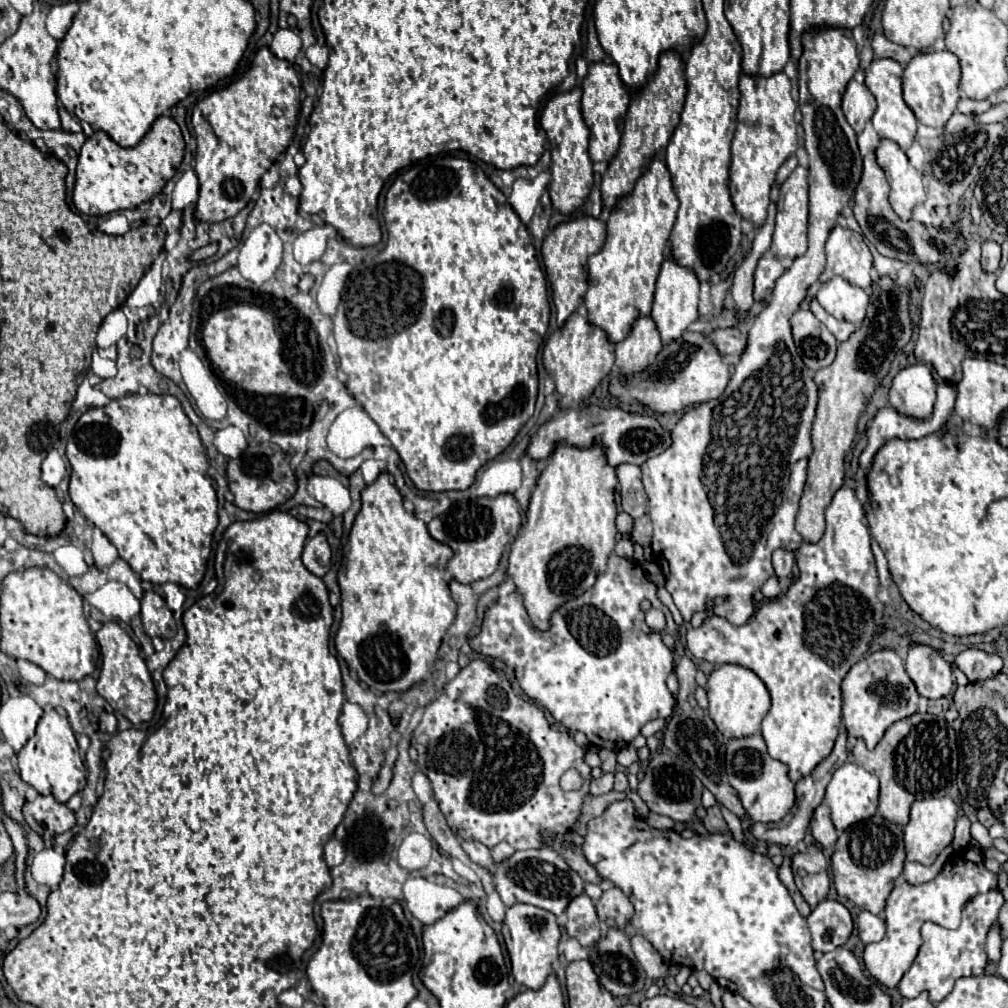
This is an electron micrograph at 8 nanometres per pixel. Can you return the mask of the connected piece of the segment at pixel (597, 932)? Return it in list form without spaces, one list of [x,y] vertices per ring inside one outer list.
[[[579,896],[567,906],[567,934],[583,948],[593,948],[601,938],[601,924],[589,896]]]

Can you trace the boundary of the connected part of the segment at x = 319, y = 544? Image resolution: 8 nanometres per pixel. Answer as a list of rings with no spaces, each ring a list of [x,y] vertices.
[[[319,532],[317,536],[313,536],[305,542],[303,564],[315,576],[325,576],[327,570],[331,568],[331,548],[329,548],[327,536],[323,532]]]

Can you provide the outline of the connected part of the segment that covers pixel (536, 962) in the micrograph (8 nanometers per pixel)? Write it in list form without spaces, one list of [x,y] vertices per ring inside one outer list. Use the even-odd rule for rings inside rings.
[[[515,904],[507,910],[507,918],[503,922],[503,940],[511,958],[513,978],[519,984],[527,986],[529,990],[539,990],[545,984],[547,976],[553,974],[553,962],[559,956],[559,936],[561,932],[557,926],[557,918],[551,912],[531,904]]]

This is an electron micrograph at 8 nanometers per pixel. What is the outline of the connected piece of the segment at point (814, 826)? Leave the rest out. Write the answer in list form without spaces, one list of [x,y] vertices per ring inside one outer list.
[[[821,804],[811,818],[811,832],[813,838],[825,848],[831,850],[837,842],[837,834],[835,834],[835,826],[831,824],[831,812],[827,808],[827,804]]]

